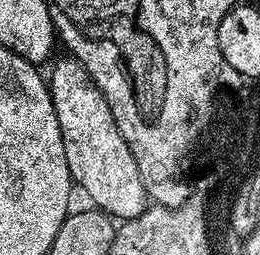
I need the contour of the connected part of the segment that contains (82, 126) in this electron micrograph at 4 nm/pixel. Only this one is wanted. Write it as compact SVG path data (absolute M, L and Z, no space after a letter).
M74 58L57 59L56 69L50 76L50 91L54 110L58 114L58 126L62 130L66 166L74 169L74 183L82 186L94 198L96 207L110 217L120 220L138 218L149 207L148 191L144 188L134 162L134 154L116 125L114 114L90 74Z

